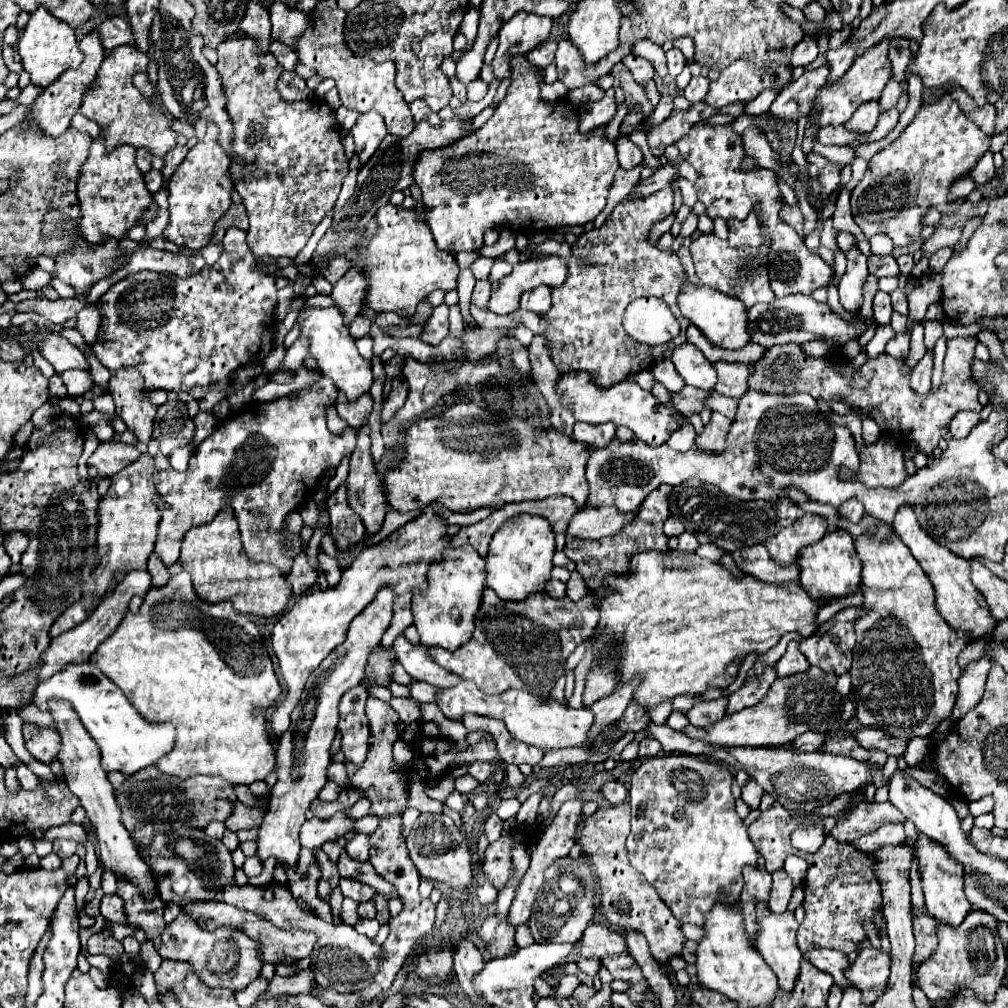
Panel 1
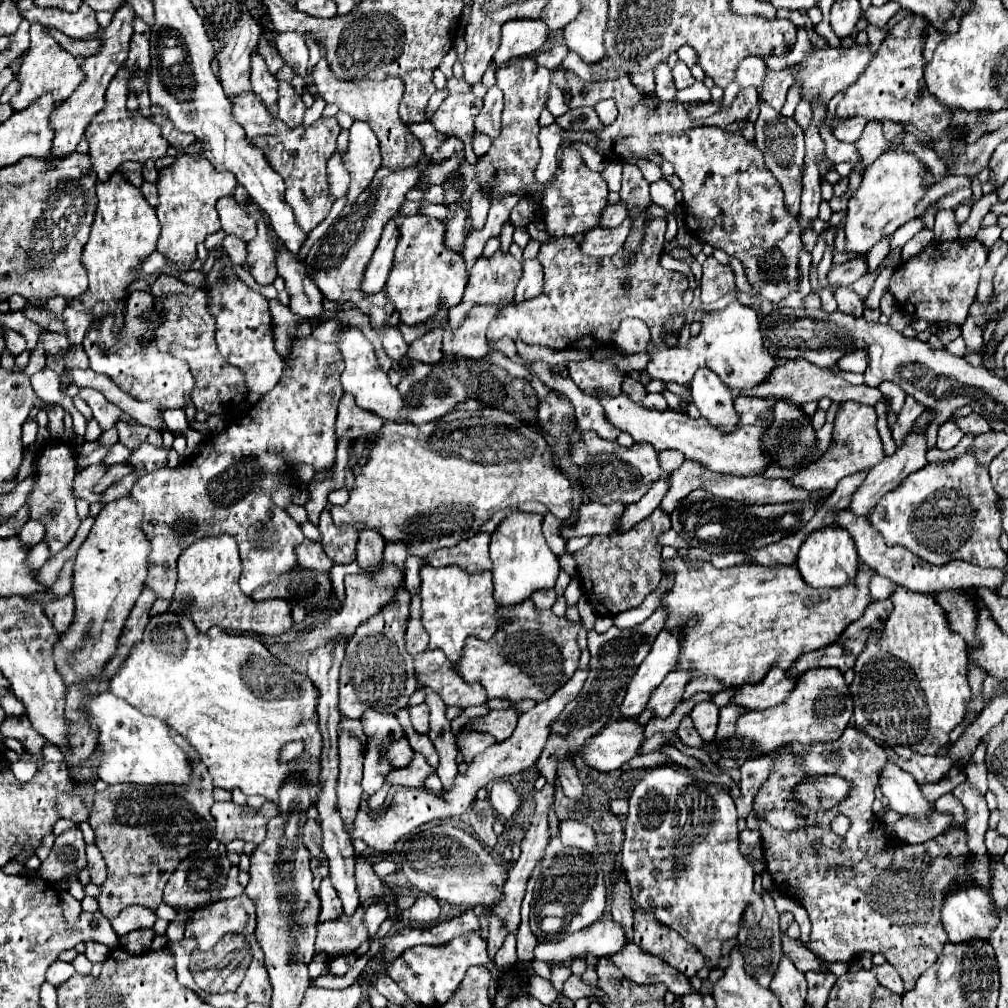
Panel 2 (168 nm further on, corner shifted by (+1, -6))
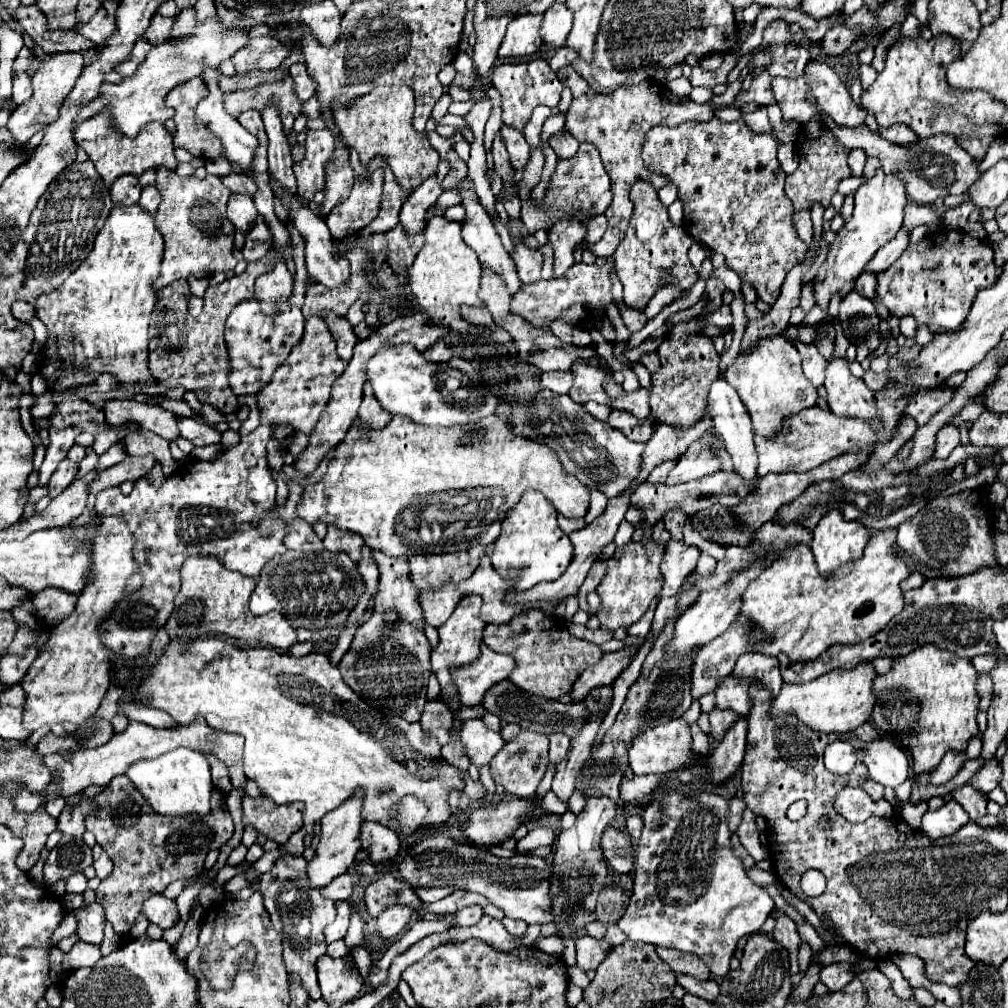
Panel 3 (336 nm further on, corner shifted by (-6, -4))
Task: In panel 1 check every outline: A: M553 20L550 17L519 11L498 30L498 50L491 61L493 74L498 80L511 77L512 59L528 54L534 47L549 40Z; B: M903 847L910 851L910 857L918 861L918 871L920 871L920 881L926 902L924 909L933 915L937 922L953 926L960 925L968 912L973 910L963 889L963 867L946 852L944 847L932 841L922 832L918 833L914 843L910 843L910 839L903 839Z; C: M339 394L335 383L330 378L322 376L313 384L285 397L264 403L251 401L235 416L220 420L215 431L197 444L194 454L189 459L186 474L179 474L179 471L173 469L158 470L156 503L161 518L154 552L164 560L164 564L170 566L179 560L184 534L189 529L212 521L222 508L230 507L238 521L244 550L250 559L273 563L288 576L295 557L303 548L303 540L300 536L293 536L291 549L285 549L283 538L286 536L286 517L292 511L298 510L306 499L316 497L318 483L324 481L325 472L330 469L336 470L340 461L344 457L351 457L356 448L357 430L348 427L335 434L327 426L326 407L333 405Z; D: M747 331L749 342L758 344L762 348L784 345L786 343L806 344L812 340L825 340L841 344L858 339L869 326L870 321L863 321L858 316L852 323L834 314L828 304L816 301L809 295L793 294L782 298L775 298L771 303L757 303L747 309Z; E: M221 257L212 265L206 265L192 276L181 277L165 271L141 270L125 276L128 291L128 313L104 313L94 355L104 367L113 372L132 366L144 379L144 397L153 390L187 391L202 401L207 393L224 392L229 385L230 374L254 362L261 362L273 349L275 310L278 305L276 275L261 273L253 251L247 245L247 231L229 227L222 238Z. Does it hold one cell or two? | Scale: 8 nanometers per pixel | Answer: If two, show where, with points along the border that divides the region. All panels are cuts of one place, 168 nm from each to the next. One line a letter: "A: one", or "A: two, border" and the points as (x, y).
A: one
B: one
C: one
D: one
E: one

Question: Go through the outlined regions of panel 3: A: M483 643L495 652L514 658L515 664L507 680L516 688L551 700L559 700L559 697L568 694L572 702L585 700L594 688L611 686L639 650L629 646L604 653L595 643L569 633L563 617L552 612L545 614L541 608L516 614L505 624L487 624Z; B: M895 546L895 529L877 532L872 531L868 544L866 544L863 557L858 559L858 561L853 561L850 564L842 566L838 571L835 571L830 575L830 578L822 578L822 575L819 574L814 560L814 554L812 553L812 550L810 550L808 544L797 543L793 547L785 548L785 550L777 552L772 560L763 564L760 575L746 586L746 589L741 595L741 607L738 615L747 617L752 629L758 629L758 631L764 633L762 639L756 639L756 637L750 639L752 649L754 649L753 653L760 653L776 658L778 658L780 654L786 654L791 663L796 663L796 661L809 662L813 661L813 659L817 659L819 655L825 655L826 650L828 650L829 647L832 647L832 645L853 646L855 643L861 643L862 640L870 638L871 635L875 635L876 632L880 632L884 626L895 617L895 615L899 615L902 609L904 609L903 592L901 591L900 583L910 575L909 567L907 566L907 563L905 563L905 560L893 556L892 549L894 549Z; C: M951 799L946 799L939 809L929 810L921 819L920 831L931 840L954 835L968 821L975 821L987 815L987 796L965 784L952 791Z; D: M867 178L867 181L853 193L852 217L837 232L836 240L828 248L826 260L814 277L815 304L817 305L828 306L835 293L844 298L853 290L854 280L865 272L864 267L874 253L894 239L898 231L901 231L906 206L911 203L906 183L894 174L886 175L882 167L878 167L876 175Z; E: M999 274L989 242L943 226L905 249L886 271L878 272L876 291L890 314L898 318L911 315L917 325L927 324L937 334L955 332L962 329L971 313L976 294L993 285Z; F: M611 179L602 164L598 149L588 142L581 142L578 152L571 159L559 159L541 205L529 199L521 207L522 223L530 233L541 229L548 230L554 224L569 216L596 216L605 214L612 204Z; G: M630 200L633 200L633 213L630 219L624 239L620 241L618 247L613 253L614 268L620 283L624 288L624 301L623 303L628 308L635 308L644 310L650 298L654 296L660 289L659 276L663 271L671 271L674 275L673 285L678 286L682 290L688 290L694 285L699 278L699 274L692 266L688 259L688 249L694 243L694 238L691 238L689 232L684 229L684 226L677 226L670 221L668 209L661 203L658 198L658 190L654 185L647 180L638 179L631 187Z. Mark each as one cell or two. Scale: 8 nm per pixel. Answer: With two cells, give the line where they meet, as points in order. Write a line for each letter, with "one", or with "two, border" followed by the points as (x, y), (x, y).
A: two, border (605, 653), (577, 677), (572, 684), (572, 688), (566, 693)
B: one
C: two, border (950, 799), (953, 799), (971, 819)
D: one
E: one
F: one
G: one

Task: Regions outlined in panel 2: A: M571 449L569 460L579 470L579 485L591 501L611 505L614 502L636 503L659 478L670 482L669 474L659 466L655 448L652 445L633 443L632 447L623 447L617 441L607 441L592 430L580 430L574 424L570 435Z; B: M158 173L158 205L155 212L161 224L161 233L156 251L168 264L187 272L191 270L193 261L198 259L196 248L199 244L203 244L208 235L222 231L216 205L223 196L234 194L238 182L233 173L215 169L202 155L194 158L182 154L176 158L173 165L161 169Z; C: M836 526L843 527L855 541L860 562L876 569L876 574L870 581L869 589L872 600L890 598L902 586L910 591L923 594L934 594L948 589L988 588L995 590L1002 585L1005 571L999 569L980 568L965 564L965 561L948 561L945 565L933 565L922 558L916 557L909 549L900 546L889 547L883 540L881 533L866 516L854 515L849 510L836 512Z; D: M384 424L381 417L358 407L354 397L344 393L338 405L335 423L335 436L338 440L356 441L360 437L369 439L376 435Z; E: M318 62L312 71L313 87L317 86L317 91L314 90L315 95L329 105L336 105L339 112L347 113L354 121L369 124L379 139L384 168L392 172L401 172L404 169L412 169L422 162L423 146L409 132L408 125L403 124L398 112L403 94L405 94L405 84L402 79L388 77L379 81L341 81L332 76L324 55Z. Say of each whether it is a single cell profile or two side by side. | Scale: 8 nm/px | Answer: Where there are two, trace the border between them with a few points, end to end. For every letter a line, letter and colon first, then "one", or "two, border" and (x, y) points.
A: one
B: one
C: two, border (876, 574), (886, 576), (898, 585)
D: one
E: one

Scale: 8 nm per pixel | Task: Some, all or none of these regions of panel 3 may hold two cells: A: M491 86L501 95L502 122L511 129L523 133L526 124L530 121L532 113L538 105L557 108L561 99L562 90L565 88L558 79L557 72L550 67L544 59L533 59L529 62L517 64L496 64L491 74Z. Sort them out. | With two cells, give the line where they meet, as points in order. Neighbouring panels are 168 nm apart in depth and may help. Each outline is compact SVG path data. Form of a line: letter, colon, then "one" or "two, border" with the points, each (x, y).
A: one

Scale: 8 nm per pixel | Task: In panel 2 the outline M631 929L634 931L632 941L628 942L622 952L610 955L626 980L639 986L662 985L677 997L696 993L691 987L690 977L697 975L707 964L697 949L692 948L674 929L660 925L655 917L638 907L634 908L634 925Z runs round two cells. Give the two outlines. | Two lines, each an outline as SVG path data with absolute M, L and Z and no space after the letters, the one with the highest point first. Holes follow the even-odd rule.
M638 907L634 908L632 942L649 955L655 955L681 971L686 977L694 977L707 964L697 949L692 948L674 929L660 925L655 917Z
M629 941L622 952L610 955L618 970L626 980L639 986L650 986L650 984L662 985L677 997L696 993L691 987L690 977L683 975L681 971L671 967L665 961L641 951L638 945Z

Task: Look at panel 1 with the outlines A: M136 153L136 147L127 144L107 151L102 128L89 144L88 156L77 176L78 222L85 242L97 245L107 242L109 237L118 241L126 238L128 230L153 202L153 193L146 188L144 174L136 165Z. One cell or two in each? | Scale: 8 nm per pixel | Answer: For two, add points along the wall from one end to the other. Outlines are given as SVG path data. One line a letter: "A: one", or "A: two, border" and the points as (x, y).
A: one

